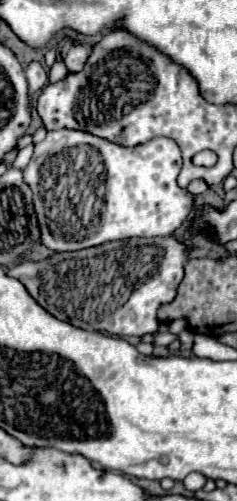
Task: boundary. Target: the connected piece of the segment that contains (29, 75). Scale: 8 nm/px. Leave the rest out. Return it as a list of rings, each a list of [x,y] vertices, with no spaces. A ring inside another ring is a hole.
[[[30,63],[28,69],[26,69],[26,79],[28,79],[28,85],[30,85],[30,91],[32,93],[38,93],[42,91],[46,85],[48,85],[48,77],[46,77],[46,71],[40,63]]]

